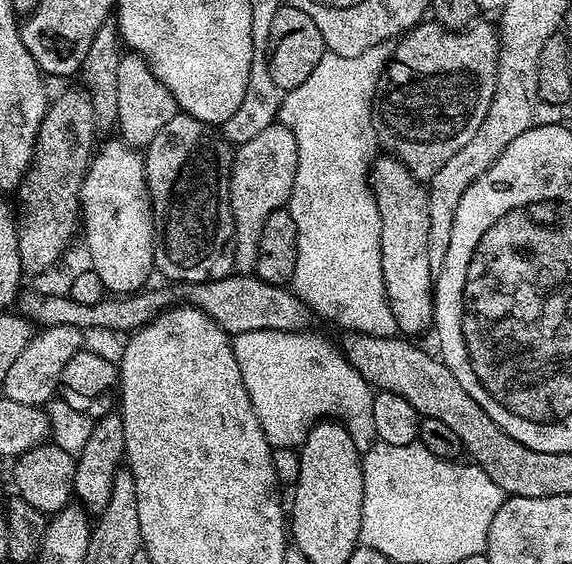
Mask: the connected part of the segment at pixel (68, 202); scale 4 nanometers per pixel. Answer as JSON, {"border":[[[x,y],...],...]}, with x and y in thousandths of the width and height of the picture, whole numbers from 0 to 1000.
{"border":[[[117,160],[98,174],[94,168],[61,250],[61,280],[40,314],[40,324],[31,333],[31,342],[40,344],[40,372],[47,378],[47,388],[31,402],[33,452],[42,488],[59,489],[89,477],[110,456],[112,445],[126,434],[124,420],[135,415],[135,402],[142,394],[138,342],[168,259],[166,188],[159,183],[157,170],[145,160]]]}

